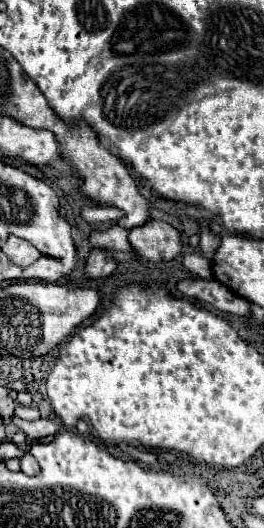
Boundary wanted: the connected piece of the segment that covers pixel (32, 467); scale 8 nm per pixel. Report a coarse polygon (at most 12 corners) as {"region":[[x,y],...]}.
{"region":[[30,452],[20,458],[22,472],[38,476],[40,466]]}

